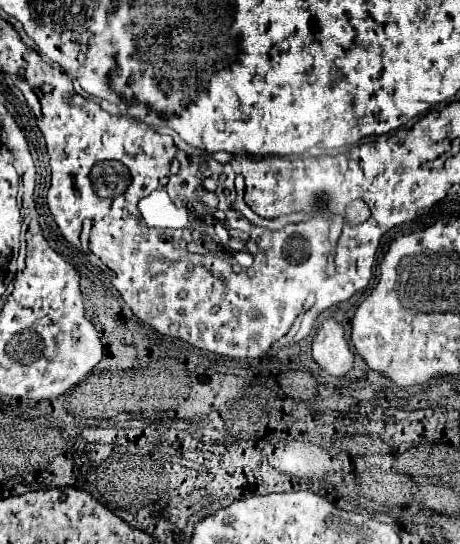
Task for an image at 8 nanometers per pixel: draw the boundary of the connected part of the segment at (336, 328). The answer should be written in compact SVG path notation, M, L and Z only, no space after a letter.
M326 318L312 340L312 358L332 376L346 376L352 370L354 354L344 338L344 326L336 318Z

